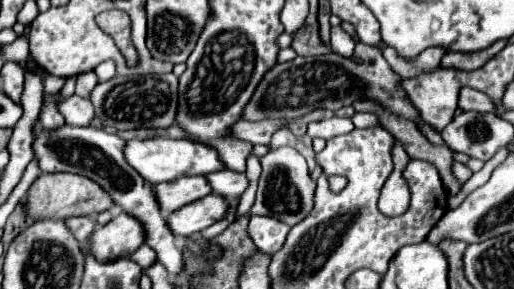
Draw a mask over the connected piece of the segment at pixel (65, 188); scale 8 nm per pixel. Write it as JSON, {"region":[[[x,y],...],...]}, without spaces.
{"region":[[[41,174],[31,188],[27,190],[27,198],[23,202],[25,214],[31,216],[33,220],[45,220],[51,216],[59,218],[69,218],[69,216],[87,216],[87,214],[97,214],[103,210],[113,208],[111,198],[107,192],[95,184],[93,180],[79,176],[79,174]]]}

